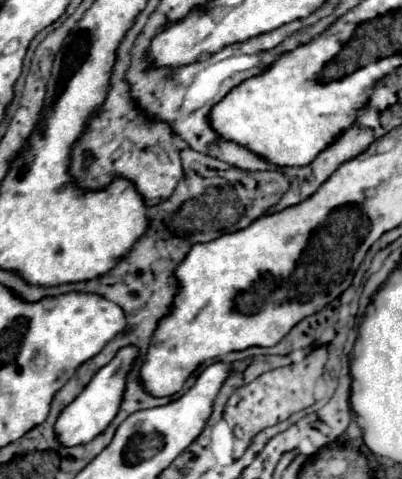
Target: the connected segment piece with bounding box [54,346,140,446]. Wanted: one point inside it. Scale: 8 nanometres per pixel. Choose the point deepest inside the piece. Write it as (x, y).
(96, 406)

